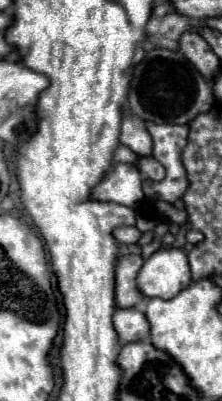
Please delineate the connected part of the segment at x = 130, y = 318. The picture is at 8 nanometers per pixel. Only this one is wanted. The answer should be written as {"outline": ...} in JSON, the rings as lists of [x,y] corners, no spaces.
{"outline":[[[116,309],[112,321],[114,321],[114,329],[118,331],[120,345],[132,341],[148,341],[148,319],[144,319],[142,311]]]}

